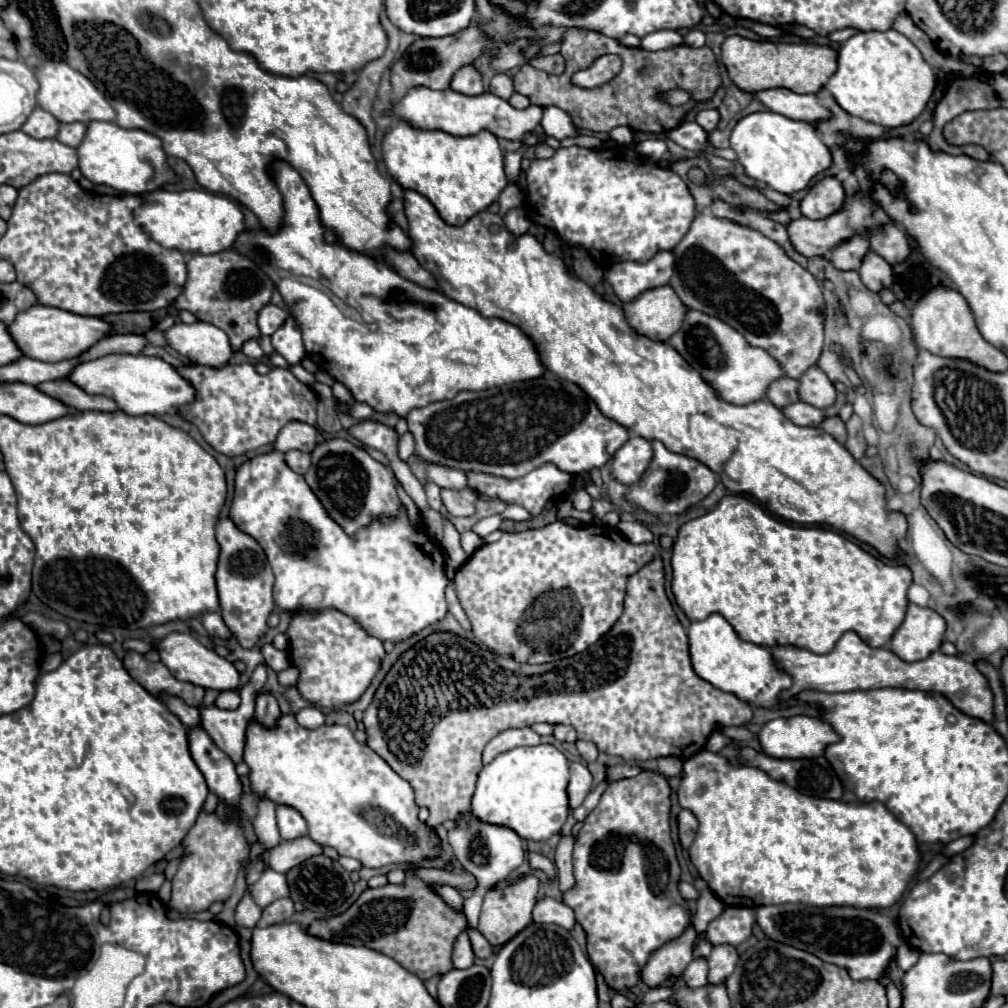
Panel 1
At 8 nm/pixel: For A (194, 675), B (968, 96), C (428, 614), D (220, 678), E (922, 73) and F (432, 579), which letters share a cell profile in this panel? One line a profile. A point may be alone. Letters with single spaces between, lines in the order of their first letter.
A D
B
C F
E

